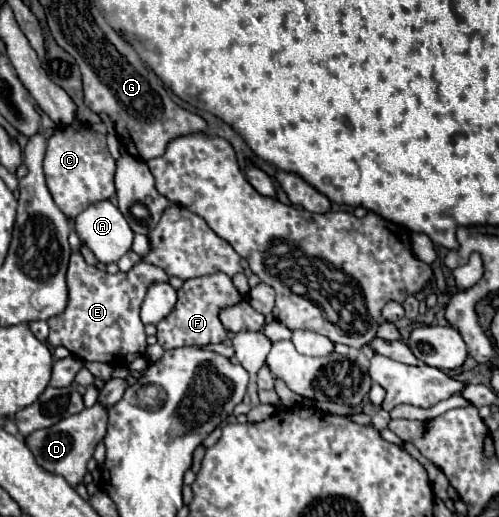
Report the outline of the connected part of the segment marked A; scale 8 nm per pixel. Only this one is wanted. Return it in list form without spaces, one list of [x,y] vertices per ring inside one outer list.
[[[100,201],[76,217],[78,237],[92,249],[100,263],[116,263],[132,247],[132,229],[120,209],[110,201]]]

